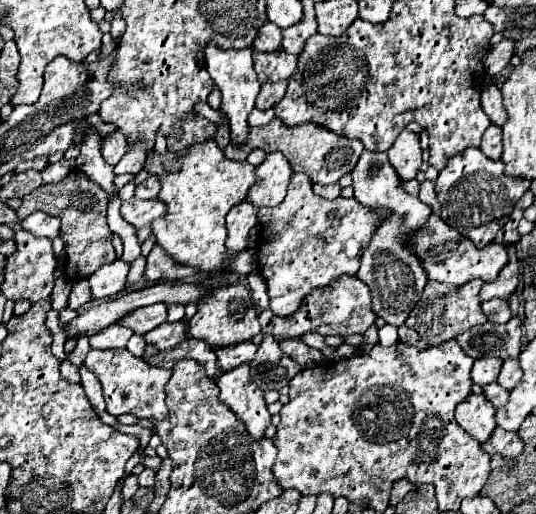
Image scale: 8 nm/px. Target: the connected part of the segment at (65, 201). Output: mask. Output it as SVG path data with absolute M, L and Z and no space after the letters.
M74 169L60 183L42 185L34 193L22 197L22 207L16 213L20 221L34 211L50 213L62 221L60 235L66 247L64 273L70 281L82 281L90 277L98 267L112 263L116 259L112 247L112 233L106 225L106 207L108 207L108 193L98 183L92 183L80 169Z

